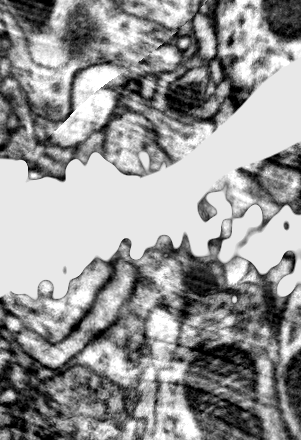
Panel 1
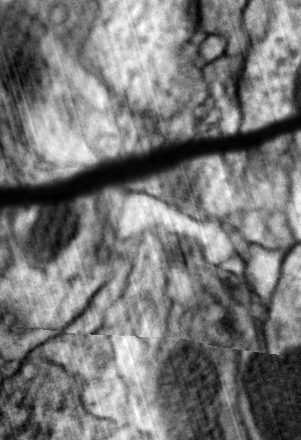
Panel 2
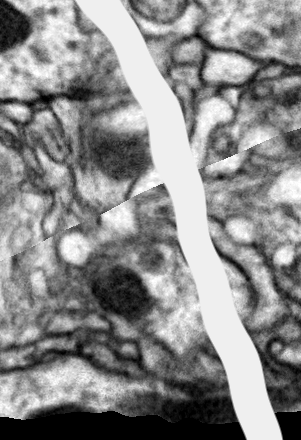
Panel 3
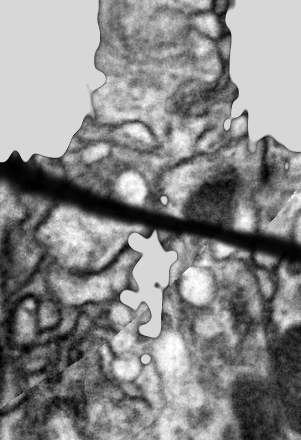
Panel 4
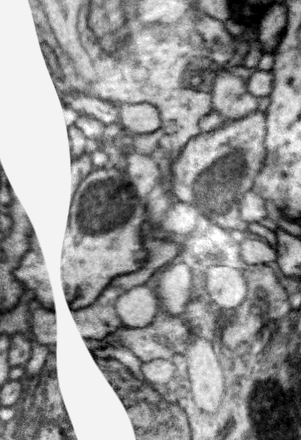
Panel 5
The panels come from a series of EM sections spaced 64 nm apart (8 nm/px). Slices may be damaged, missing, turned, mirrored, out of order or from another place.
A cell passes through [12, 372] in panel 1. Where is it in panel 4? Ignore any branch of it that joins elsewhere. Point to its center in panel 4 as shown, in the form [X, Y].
[47, 317]

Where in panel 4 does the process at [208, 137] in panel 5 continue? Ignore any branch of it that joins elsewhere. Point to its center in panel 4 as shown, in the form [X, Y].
[198, 194]

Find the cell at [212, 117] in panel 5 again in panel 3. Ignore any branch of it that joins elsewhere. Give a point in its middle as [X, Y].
[56, 143]

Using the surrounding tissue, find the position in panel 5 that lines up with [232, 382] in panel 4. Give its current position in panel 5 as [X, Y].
[251, 391]

